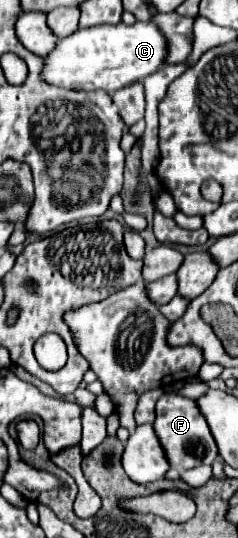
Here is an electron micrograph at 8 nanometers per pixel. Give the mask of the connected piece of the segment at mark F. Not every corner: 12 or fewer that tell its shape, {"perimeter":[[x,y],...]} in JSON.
{"perimeter":[[162,394],[156,436],[172,468],[212,464],[218,448],[196,400]]}

